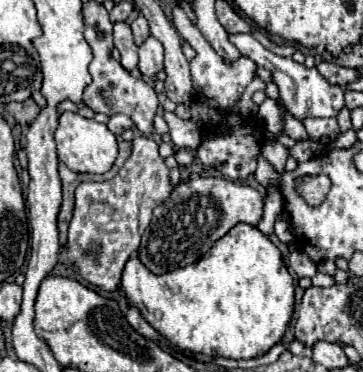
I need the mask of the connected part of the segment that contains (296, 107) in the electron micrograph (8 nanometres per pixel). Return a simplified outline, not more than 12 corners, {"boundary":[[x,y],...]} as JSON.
{"boundary":[[252,34],[228,40],[270,70],[286,110],[302,120],[336,116],[342,86],[276,56]]}

